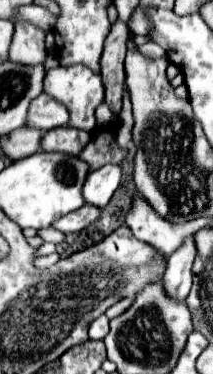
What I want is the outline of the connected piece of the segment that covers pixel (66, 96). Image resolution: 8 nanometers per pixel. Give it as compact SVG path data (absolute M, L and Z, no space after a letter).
M71 65L71 67L53 67L45 73L43 91L53 99L61 101L69 109L69 127L93 131L95 129L95 109L103 103L103 83L101 75L93 73L85 65Z

